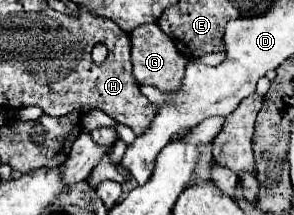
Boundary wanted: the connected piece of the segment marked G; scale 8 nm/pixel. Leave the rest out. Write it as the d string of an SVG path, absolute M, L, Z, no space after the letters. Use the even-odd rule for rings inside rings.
M156 23L140 25L130 33L132 41L132 65L134 65L134 77L140 85L156 85L162 91L176 91L186 67L186 57L178 53L176 45L168 35L162 33L162 29Z

